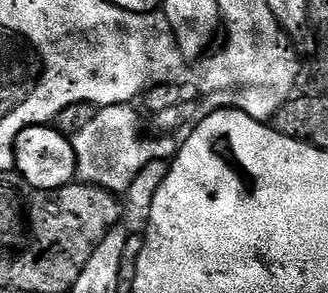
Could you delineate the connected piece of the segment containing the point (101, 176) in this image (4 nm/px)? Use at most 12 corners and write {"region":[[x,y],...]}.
{"region":[[129,104],[102,106],[72,135],[77,178],[125,196],[148,162],[172,159],[144,138]]}

